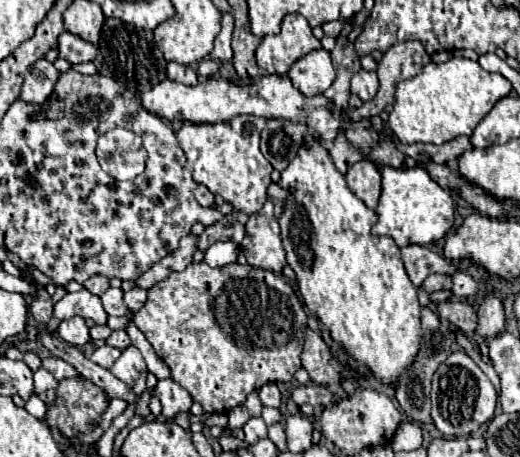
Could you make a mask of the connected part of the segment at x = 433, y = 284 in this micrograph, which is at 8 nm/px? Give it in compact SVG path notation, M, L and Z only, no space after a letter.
M430 274L424 280L424 290L428 294L436 292L436 290L450 290L450 288L452 288L452 278L446 276L446 274Z

